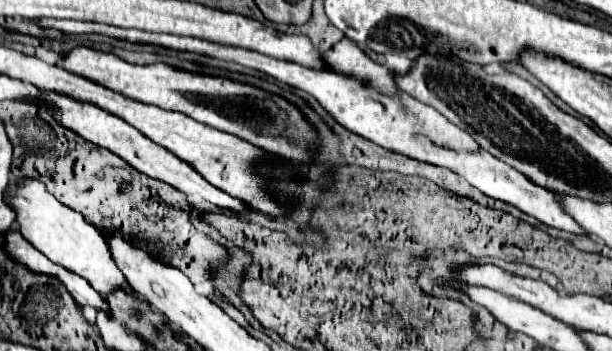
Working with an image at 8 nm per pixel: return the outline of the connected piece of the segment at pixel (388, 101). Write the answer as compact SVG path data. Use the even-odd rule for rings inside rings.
M37 18L31 20L33 24L41 28L53 28L63 34L103 34L109 38L117 40L127 40L127 42L137 42L137 44L151 44L151 46L161 46L161 48L171 48L179 52L195 52L203 56L211 56L217 60L225 62L235 62L245 68L253 68L261 74L267 74L269 78L283 82L287 86L293 86L297 90L307 92L313 96L325 112L333 116L337 124L343 128L379 144L381 148L393 150L397 154L409 156L419 162L429 162L441 168L447 168L459 176L463 176L473 188L481 190L489 198L501 200L505 204L515 206L527 216L537 218L541 224L557 230L565 230L577 236L587 234L575 220L573 216L563 208L561 196L555 192L549 192L537 184L533 184L525 174L509 168L501 160L493 158L489 152L479 148L479 144L461 128L451 124L443 114L439 114L435 108L429 108L427 104L411 98L407 92L403 92L397 82L395 82L395 72L387 66L375 64L369 56L365 56L359 46L343 38L337 42L329 52L321 54L321 60L325 62L327 70L313 70L305 68L301 64L289 62L289 60L279 60L271 58L265 54L259 54L255 50L245 50L237 46L223 46L223 44L213 44L207 40L199 38L181 38L173 34L153 34L153 32L143 32L143 30L125 30L117 26L105 26L105 24L95 24L95 22L75 22L75 20L53 20L53 18Z

